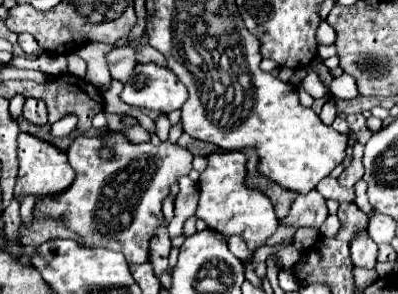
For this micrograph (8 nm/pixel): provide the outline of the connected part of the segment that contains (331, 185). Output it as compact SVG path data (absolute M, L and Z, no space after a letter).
M323 178L316 186L316 189L321 193L321 195L326 199L333 199L338 202L353 202L355 199L354 188L343 188L339 186L337 178Z

